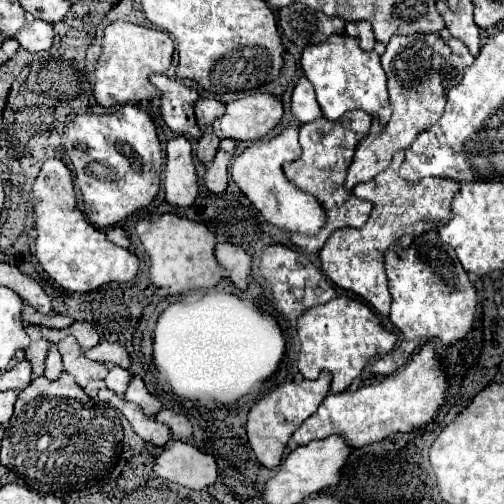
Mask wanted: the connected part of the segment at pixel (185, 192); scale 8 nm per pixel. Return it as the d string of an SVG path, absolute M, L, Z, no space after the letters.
M180 136L166 146L166 176L164 176L166 200L172 206L192 206L198 196L198 174L192 158L192 144Z

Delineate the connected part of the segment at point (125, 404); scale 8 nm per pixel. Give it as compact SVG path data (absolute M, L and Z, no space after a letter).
M102 388L102 390L98 392L98 398L104 400L104 402L108 402L110 406L118 408L118 410L128 418L128 422L132 424L134 432L136 432L142 440L146 440L146 442L150 442L150 444L154 444L154 446L166 446L166 444L170 442L170 438L172 438L170 428L164 426L164 424L160 424L160 422L156 422L154 418L146 416L136 404L124 400L124 398L118 396L118 394L112 394L108 388Z

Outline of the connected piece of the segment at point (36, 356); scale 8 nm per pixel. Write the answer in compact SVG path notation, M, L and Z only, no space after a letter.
M26 326L26 334L32 338L32 344L30 348L26 350L26 360L32 364L32 370L36 376L42 376L44 374L44 360L46 360L46 354L48 354L48 340L44 340L40 326Z

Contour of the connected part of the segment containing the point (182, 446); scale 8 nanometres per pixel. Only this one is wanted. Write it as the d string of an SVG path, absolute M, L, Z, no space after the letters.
M174 440L156 458L154 474L186 486L190 490L202 490L216 482L216 462L210 454L202 454L196 446Z

